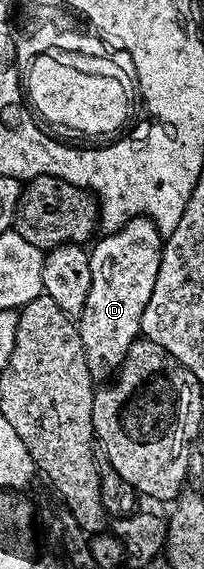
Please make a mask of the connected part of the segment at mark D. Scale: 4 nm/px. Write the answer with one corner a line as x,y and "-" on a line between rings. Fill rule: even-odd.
142,216
129,219
120,230
104,233
102,237
89,250
89,296
83,313
77,318
89,372
95,380
110,379
125,360
135,339
140,337
141,316
145,304
149,304
149,296
153,296
153,284
157,284
165,241
153,220

